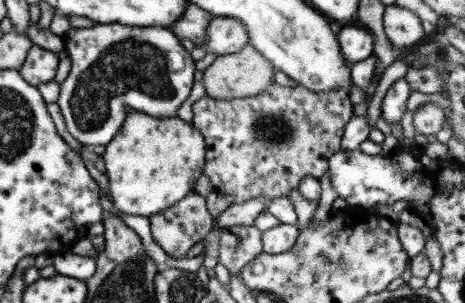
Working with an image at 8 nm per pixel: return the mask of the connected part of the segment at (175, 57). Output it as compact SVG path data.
M95 23L87 28L71 27L63 37L65 50L71 59L71 69L60 84L57 106L64 116L67 130L82 145L95 147L98 144L109 144L121 130L127 118L127 108L145 112L153 118L173 118L191 92L195 61L172 29Z

